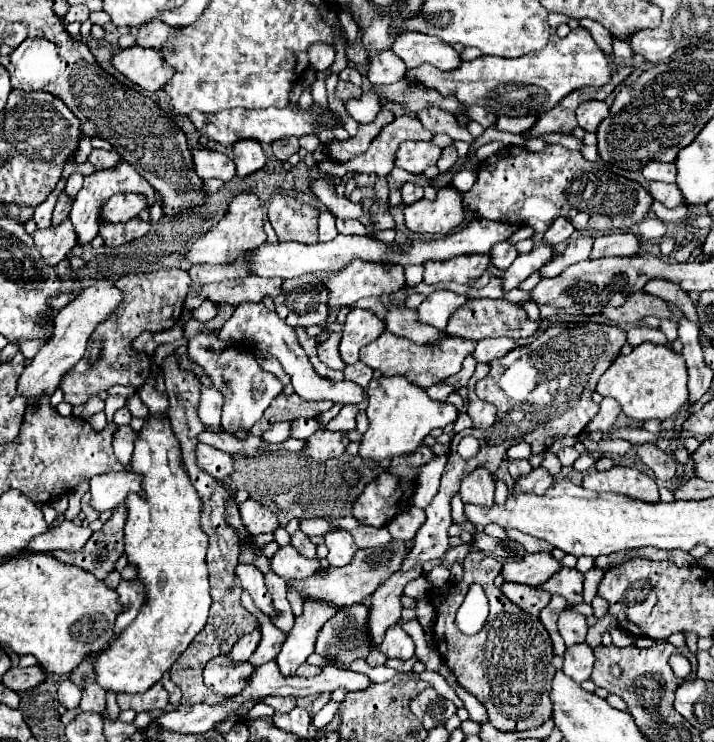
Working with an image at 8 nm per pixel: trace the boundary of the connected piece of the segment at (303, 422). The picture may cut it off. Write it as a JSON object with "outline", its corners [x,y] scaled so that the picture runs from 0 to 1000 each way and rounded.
{"outline":[[[413,565],[408,567],[408,589],[410,592],[430,592],[447,578],[444,565]]]}

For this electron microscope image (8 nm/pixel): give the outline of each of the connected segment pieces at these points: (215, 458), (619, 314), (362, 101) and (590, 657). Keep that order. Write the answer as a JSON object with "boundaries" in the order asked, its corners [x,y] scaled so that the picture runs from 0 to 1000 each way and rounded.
{"boundaries":[[[[284,597],[276,600],[276,621],[282,632],[287,632],[290,637],[296,637],[310,648],[315,648],[326,637],[326,616],[296,600],[284,600]]],[[[892,392],[889,398],[884,398],[875,411],[870,414],[847,414],[845,425],[859,430],[861,435],[889,435],[898,433],[903,425],[915,425],[923,430],[937,430],[940,419],[934,406],[915,400],[903,392]]],[[[511,123],[503,133],[492,131],[483,144],[489,150],[489,155],[500,163],[500,166],[520,166],[525,160],[525,155],[531,152],[531,142],[534,142],[534,131],[522,123]]],[[[811,867],[803,869],[791,877],[791,896],[789,904],[791,910],[797,910],[803,918],[817,920],[828,915],[828,904],[831,904],[831,894],[833,894],[833,883],[831,875],[822,867]]]]}

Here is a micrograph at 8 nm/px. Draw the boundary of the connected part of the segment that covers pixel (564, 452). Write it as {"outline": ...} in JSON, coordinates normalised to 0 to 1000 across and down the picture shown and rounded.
{"outline":[[[791,602],[791,605],[786,605],[786,608],[780,611],[780,616],[783,616],[783,621],[786,621],[789,629],[800,629],[800,627],[805,624],[805,619],[811,616],[811,611],[808,611],[808,605],[803,605],[803,602]]]}

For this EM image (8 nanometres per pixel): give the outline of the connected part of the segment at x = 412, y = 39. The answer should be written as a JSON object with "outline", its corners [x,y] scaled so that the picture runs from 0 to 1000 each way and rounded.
{"outline":[[[595,44],[559,47],[550,61],[550,71],[567,82],[570,93],[584,93],[592,85],[604,85],[618,96],[634,96],[646,88],[646,77],[634,61]]]}

